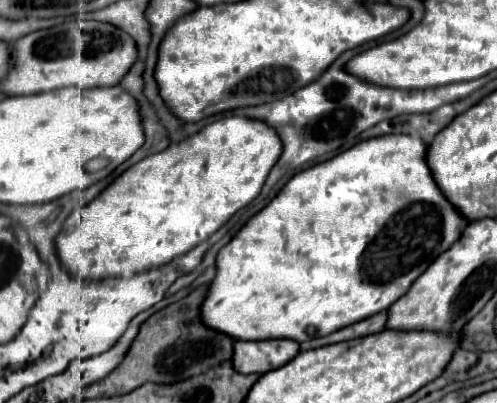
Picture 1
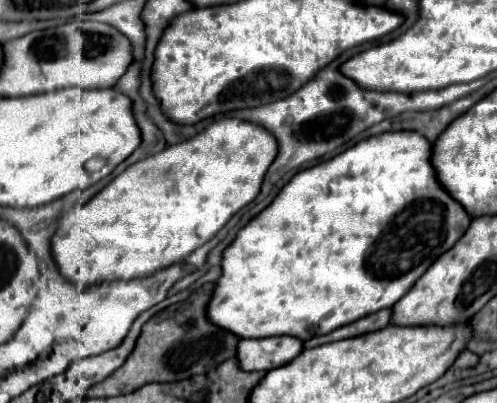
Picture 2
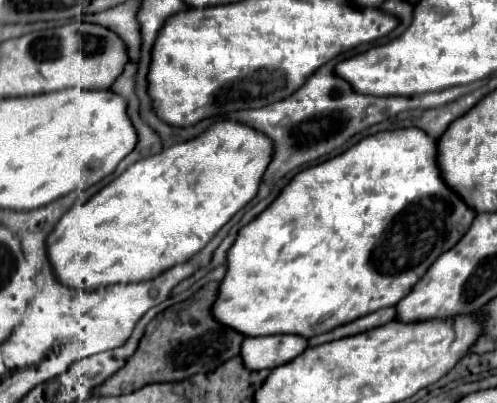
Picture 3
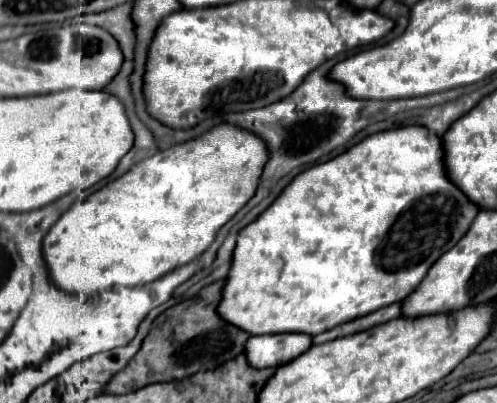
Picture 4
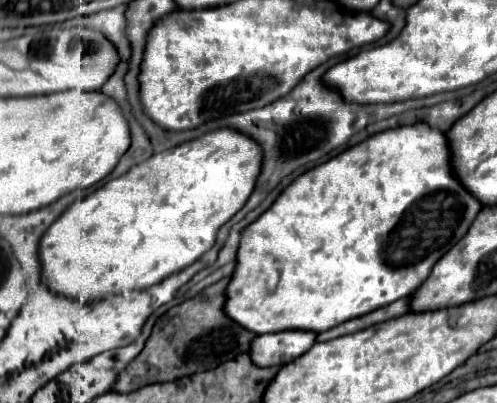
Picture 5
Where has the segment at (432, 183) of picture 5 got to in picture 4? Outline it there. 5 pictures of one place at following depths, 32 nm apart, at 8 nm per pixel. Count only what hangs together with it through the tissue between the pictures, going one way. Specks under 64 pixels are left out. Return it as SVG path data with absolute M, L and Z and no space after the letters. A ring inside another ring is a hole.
M402 126L402 128L372 134L360 144L338 154L336 158L300 172L282 190L282 194L272 202L268 210L264 210L254 222L250 222L246 228L240 230L238 244L234 248L232 268L230 268L230 274L222 292L222 302L218 306L220 316L228 320L230 324L250 332L252 336L280 334L280 332L304 332L304 334L316 336L320 332L326 332L328 328L334 328L336 324L344 324L348 320L366 316L368 312L374 312L376 308L384 308L388 304L408 298L416 290L416 286L424 280L432 264L468 232L470 224L480 212L480 208L448 178L444 156L446 152L444 152L444 142L440 136L432 136L432 132L424 132L424 128L420 126Z

